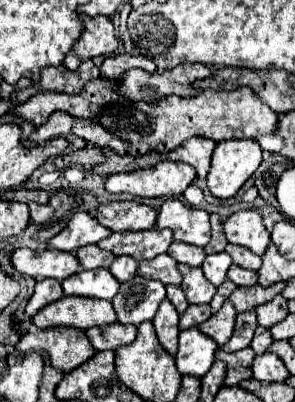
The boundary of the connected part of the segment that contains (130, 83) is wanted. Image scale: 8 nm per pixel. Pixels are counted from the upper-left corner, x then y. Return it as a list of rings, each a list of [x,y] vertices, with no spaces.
[[[185,63],[181,67],[163,71],[163,73],[147,73],[143,69],[131,69],[121,77],[119,91],[123,97],[131,101],[157,101],[169,95],[191,97],[199,91],[193,87],[195,79],[209,77],[211,69],[203,63]]]

